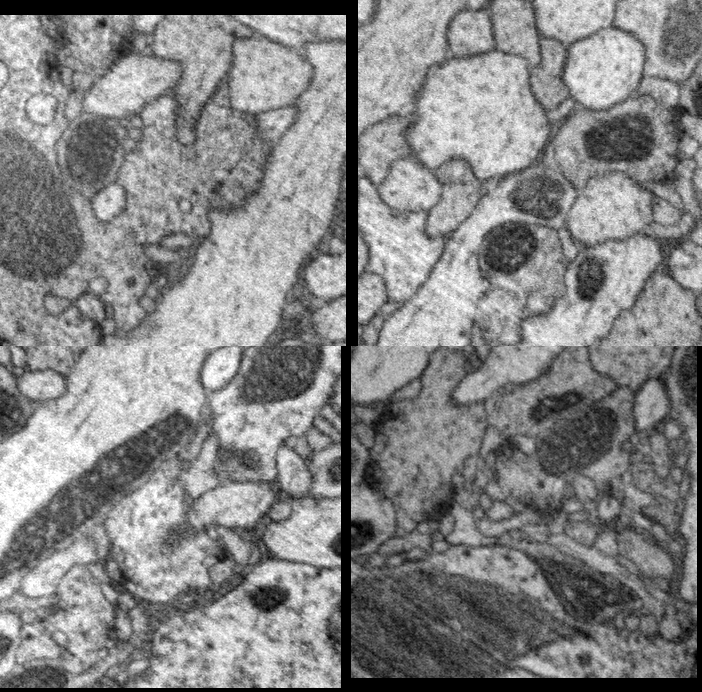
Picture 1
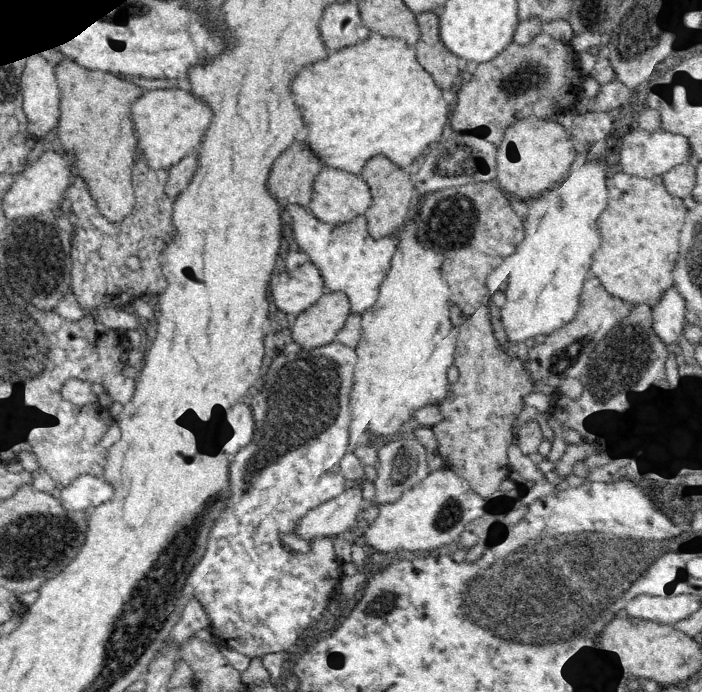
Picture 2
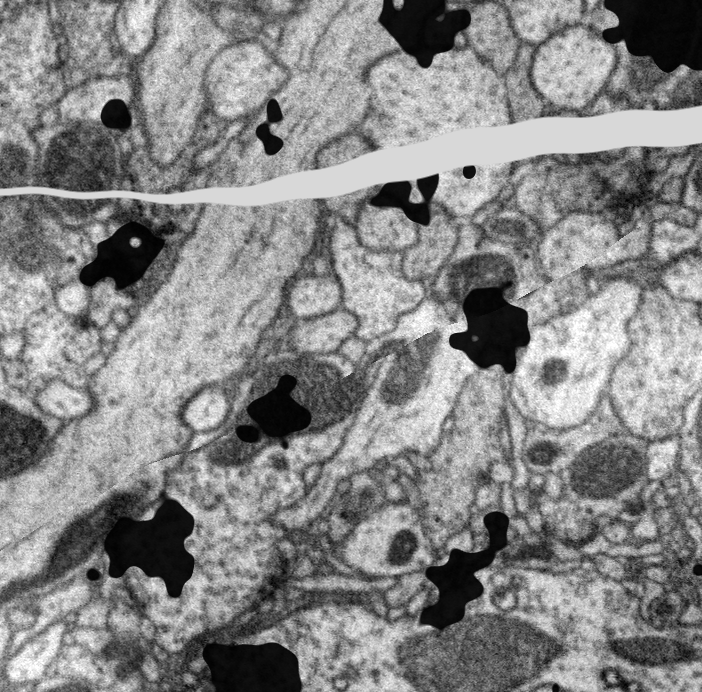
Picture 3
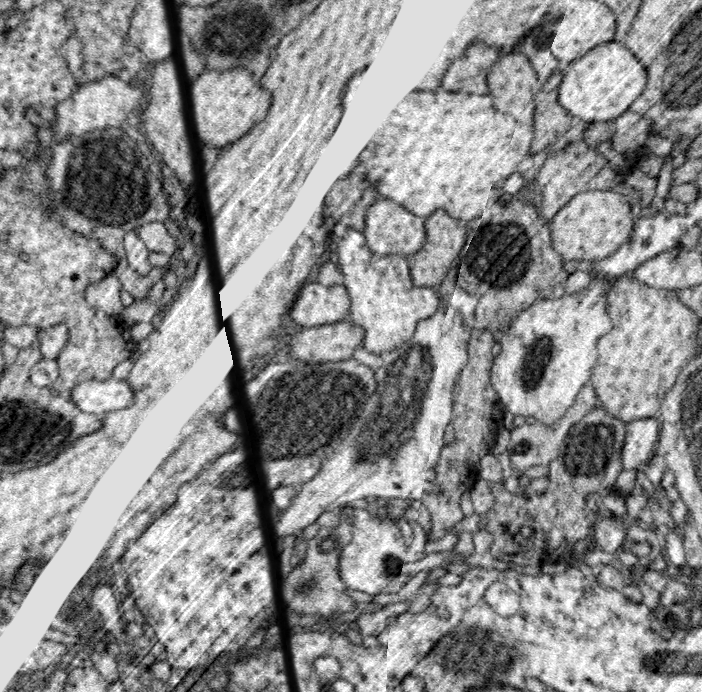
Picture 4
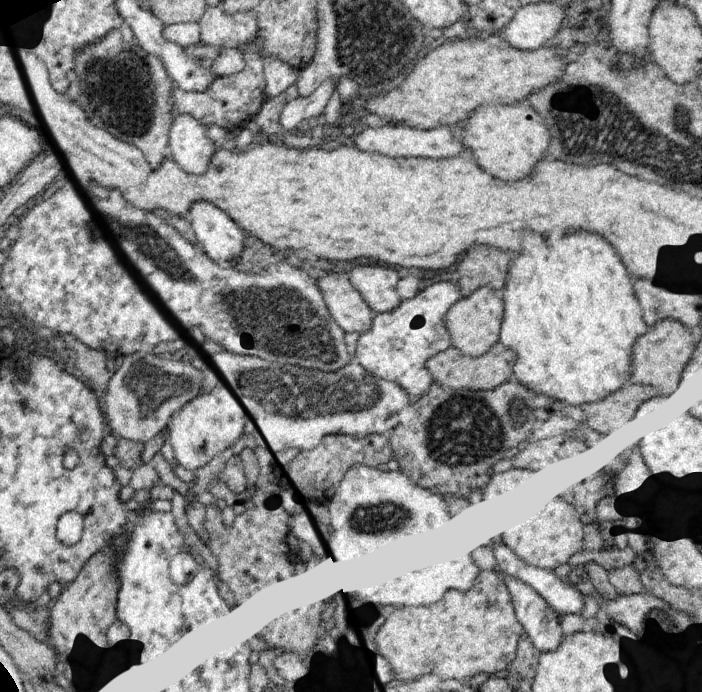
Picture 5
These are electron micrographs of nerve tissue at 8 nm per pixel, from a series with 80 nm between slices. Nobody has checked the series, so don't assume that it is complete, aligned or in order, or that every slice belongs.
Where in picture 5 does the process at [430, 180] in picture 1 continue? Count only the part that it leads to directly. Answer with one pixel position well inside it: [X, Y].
[473, 320]

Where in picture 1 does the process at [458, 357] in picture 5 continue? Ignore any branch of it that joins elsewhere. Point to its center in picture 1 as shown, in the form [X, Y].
[462, 191]

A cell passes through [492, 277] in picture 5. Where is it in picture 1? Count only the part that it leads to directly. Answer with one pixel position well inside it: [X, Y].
[380, 146]

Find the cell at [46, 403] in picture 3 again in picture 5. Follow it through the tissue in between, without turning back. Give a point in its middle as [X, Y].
[191, 150]

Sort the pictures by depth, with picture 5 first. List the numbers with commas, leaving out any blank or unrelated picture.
5, 4, 3, 2, 1

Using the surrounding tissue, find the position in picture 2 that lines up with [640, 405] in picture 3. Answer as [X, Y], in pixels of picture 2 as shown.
[631, 285]

